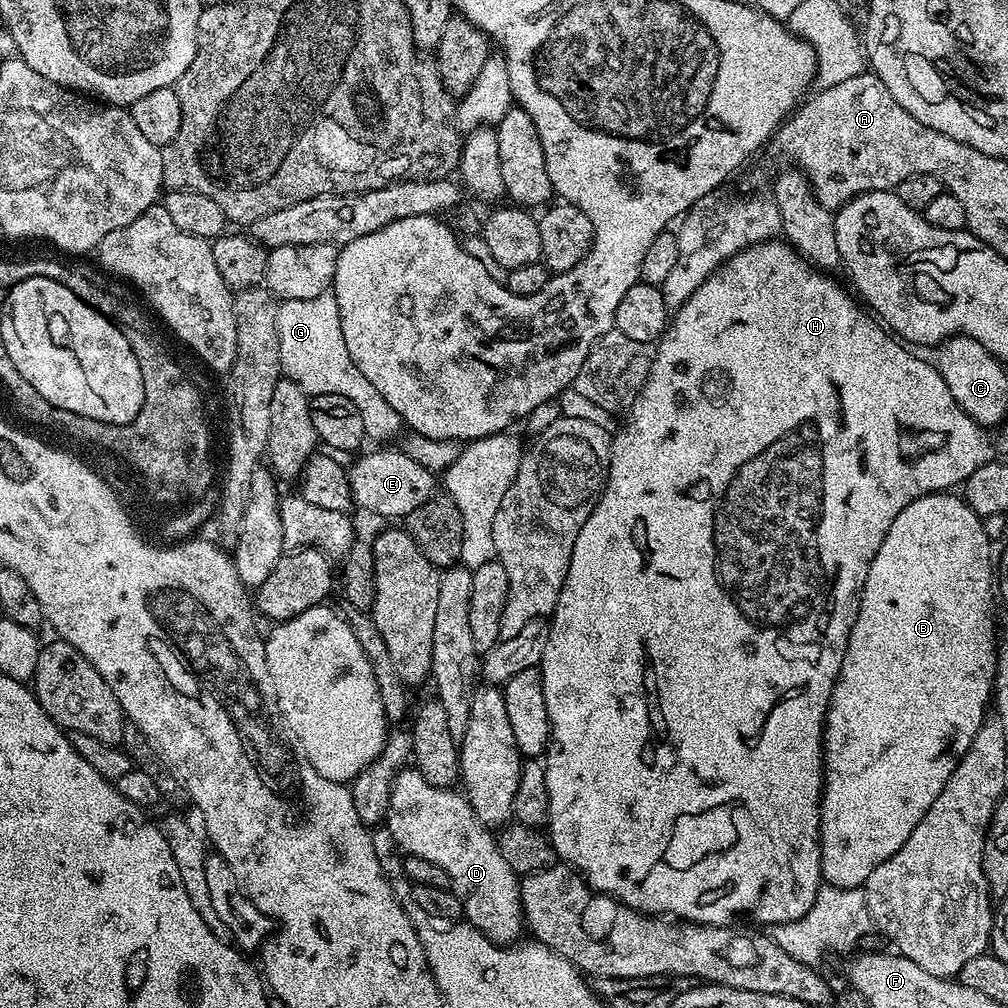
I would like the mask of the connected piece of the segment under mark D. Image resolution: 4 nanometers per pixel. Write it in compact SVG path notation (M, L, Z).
M397 772L390 794L386 827L407 855L426 858L426 862L434 862L434 866L442 866L442 870L446 870L450 890L459 898L464 911L463 919L473 924L482 934L486 934L486 938L496 944L511 946L523 937L520 935L525 935L518 873L510 866L510 862L506 862L506 858L502 858L497 837L474 814L467 796L452 788L435 788L433 784L426 782L421 772Z

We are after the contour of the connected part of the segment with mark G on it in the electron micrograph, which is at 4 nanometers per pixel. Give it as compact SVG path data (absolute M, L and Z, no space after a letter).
M332 291L318 294L318 298L279 301L278 350L281 373L302 386L308 397L342 394L342 398L350 398L350 402L362 410L362 426L369 441L384 440L402 428L400 415L392 409L390 402L386 402L386 398L370 386L362 370L354 366L354 358L350 358L350 350L346 350L346 338L342 338L342 318Z

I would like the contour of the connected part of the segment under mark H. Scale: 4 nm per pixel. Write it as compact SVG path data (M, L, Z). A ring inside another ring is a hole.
M761 242L743 248L741 252L731 256L717 272L708 276L706 282L702 282L702 286L698 286L698 290L694 290L694 294L686 298L681 308L671 313L664 335L656 341L654 351L651 353L646 382L638 398L626 413L628 421L625 424L621 423L618 431L612 436L612 453L608 459L608 475L604 481L604 489L600 491L600 497L590 518L586 518L586 522L582 522L582 530L578 530L578 539L574 542L574 554L570 554L570 570L566 574L562 594L558 594L556 608L551 614L546 650L538 665L546 694L546 714L550 718L552 727L552 739L548 742L543 766L546 770L546 790L548 791L546 835L552 841L553 853L563 863L575 868L587 880L589 888L613 898L619 898L628 907L637 910L651 909L653 913L660 914L663 913L660 912L663 908L672 908L673 917L693 924L724 926L732 922L735 916L748 915L761 920L764 926L769 926L799 920L814 906L815 896L822 885L820 794L824 790L824 719L828 713L828 704L832 700L832 687L836 684L844 661L848 635L860 609L860 592L864 588L870 562L874 554L878 554L878 546L882 546L882 538L886 538L886 530L890 530L890 522L894 522L894 518L898 518L898 514L902 514L902 510L906 510L910 502L929 496L932 492L955 489L956 483L957 487L961 482L968 480L970 474L978 470L978 466L987 464L994 456L992 440L988 437L991 435L981 428L978 422L974 422L974 418L970 418L963 412L958 402L954 402L954 394L950 394L946 382L942 382L942 374L936 369L935 363L928 361L927 364L922 357L907 352L912 350L905 347L895 335L885 331L855 299L852 301L828 277L831 275L817 270L804 257L799 256L791 244L776 243Z

